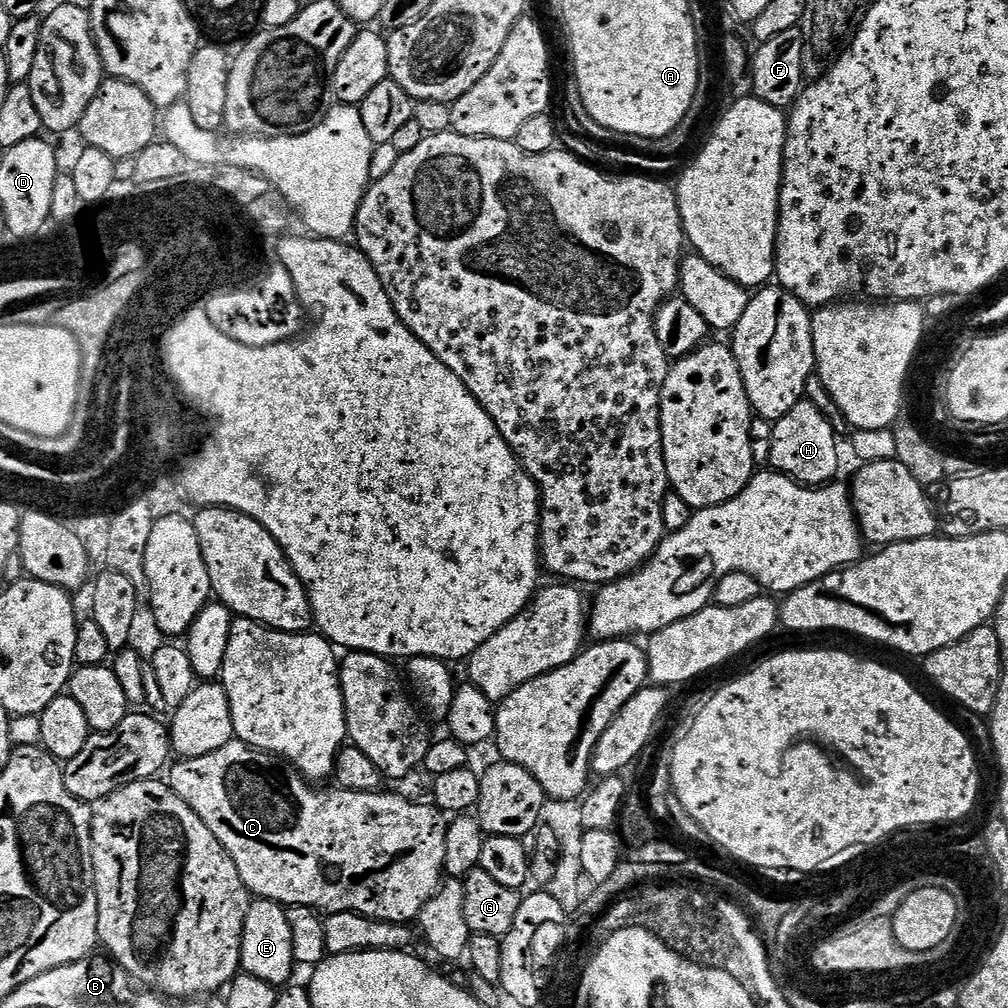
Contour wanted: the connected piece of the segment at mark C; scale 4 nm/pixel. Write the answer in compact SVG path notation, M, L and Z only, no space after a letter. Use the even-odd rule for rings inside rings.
M235 738L222 750L214 750L214 754L206 754L202 758L193 760L181 759L173 763L167 769L166 780L172 791L182 793L184 801L189 804L210 826L214 838L222 842L222 846L230 854L234 866L238 866L238 874L242 878L244 887L248 889L253 897L262 900L273 900L276 904L285 906L295 906L298 908L315 908L317 913L331 914L334 912L357 912L363 916L368 916L371 920L385 920L391 924L411 925L419 921L422 910L430 898L439 890L441 884L446 879L444 870L444 859L446 858L446 836L448 824L439 808L428 804L415 804L412 800L407 800L404 796L395 796L387 790L375 792L348 792L343 790L333 790L334 792L319 792L319 787L313 786L305 780L291 764L281 762L277 757L262 752L258 748L250 748Z

